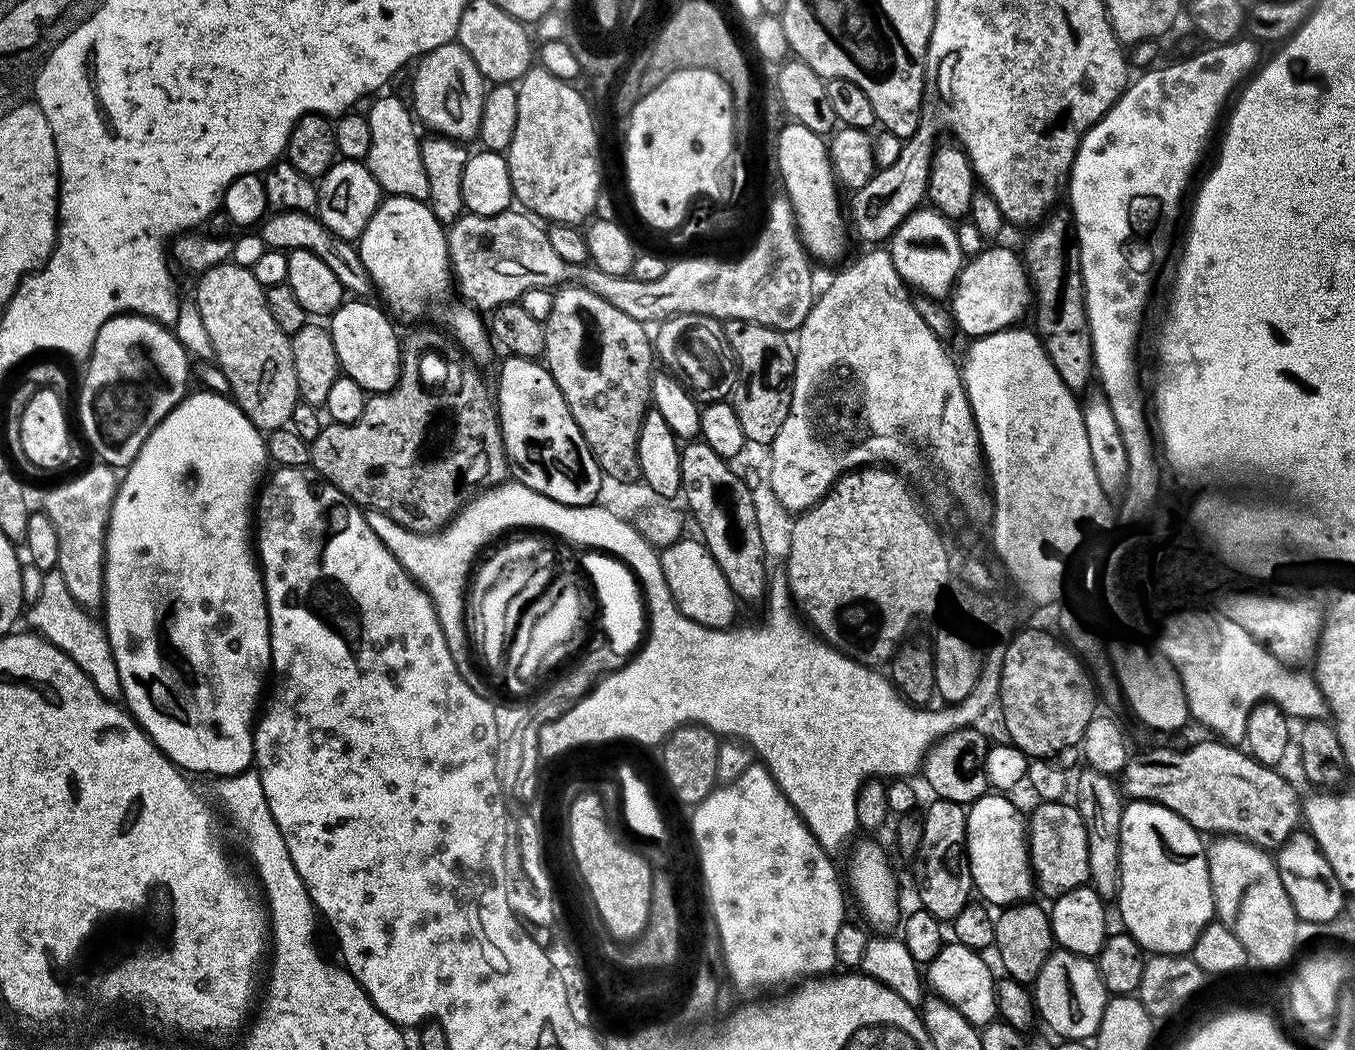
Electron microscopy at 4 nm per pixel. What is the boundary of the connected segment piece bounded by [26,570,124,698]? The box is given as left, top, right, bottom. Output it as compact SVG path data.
M59 570L45 572L39 578L40 593L37 594L33 604L31 601L26 612L26 620L28 616L29 622L33 624L31 627L39 635L58 650L65 652L90 677L98 694L109 698L123 697L122 678L118 678L118 666L114 662L114 654L103 623L97 617L95 620L92 617L95 615L89 609L74 602L74 594L66 590L66 578L62 578Z

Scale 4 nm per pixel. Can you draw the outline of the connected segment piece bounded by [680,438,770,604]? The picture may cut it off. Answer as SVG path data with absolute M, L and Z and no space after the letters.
M701 438L693 439L681 447L680 469L682 500L688 503L700 527L699 539L722 570L737 601L756 604L760 600L761 603L770 587L770 573L763 560L752 490L735 476L729 461L716 454Z

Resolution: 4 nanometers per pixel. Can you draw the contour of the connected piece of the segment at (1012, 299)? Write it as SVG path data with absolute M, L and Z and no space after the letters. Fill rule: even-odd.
M1016 258L1012 265L1004 264L996 276L996 296L983 296L980 292L972 292L971 267L960 269L960 275L954 281L950 293L950 313L955 320L955 327L961 332L972 332L981 336L989 336L994 332L1001 332L1004 328L1019 325L1024 311L1030 308L1030 285L1028 273L1024 270L1023 259Z

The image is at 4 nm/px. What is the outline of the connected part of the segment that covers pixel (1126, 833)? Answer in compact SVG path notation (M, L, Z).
M1133 800L1123 805L1121 814L1121 836L1120 836L1120 883L1118 893L1118 903L1120 902L1120 916L1124 919L1123 927L1129 936L1133 936L1140 944L1141 948L1152 954L1162 956L1179 956L1181 954L1191 953L1194 942L1198 938L1198 934L1202 934L1202 930L1207 924L1213 923L1216 903L1212 897L1212 887L1210 886L1210 870L1208 869L1208 853L1206 844L1201 833L1195 828L1191 828L1184 819L1178 814L1174 814L1174 810L1170 810L1161 804L1151 804L1149 800Z

